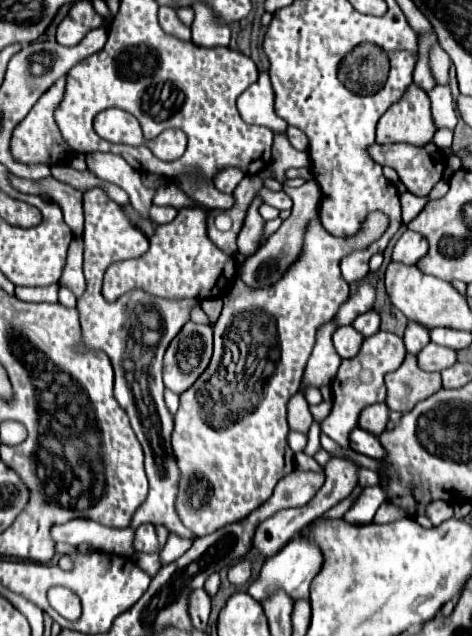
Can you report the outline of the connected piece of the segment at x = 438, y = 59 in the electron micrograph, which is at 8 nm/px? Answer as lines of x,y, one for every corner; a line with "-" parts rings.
433,46
433,50
431,50
431,72
433,72
437,84
449,82
449,66
451,66
451,58
447,56
447,52
441,46

